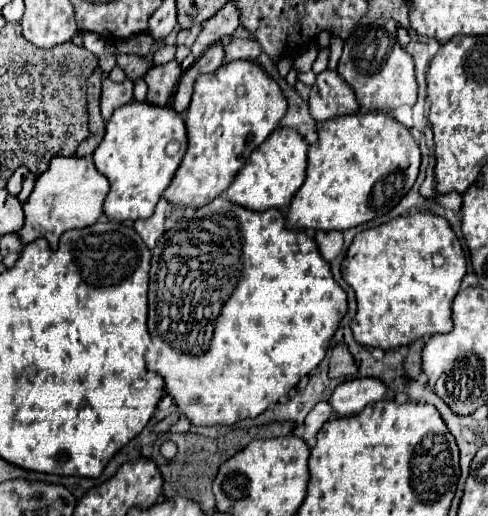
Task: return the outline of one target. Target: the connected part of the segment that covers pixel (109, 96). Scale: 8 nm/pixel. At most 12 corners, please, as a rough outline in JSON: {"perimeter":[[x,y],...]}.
{"perimeter":[[103,80],[101,114],[113,110],[133,100],[133,82]]}

